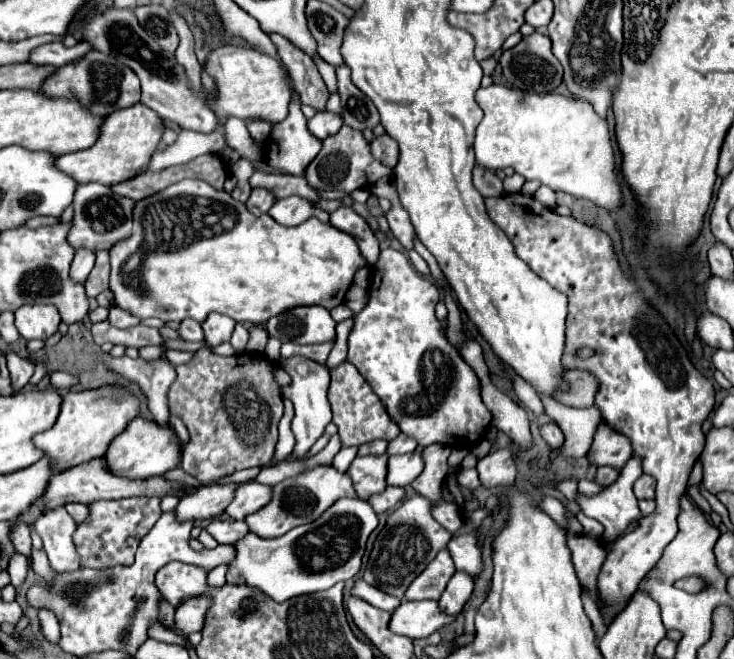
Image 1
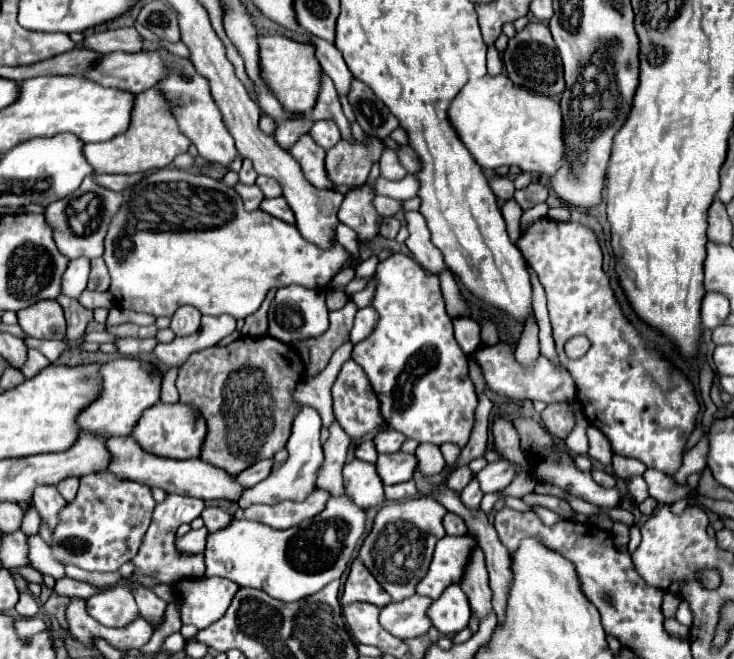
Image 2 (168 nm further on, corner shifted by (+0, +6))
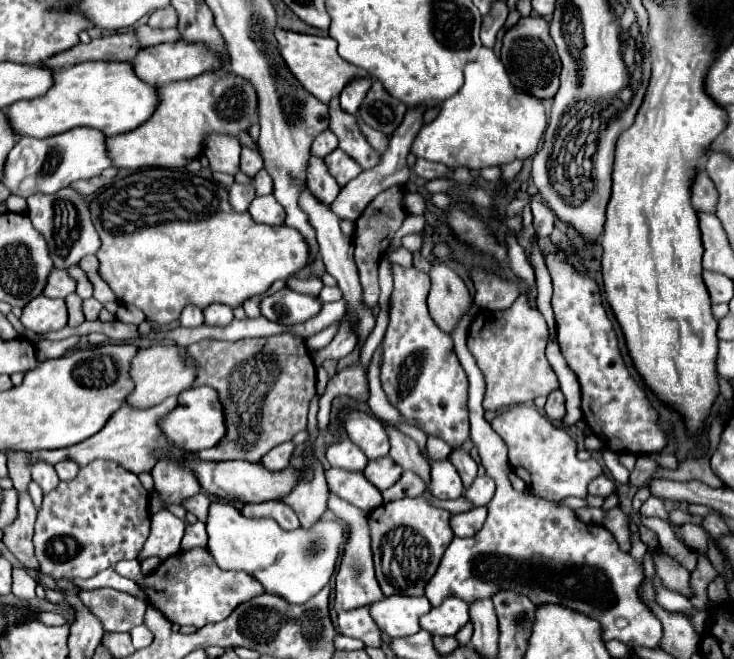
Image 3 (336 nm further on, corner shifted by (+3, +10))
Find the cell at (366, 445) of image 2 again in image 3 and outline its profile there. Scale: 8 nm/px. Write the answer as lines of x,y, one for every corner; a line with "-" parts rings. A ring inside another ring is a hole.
342,437
342,441
336,441
334,445
328,447
326,459
332,467
346,469
346,471
364,471
368,463
364,453
360,453
360,449
352,445
352,441
346,437

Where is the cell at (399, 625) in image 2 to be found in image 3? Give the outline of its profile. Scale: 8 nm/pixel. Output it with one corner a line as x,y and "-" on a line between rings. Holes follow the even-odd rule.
392,595
370,605
370,615
388,637
408,637
420,631
418,619
432,609
426,597

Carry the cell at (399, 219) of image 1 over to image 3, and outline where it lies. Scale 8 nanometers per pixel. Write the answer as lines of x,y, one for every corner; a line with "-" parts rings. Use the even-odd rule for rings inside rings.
434,261
432,271
432,289
428,295
428,309
436,325
444,333
452,333
452,325
460,319
460,313
472,305
472,297
464,281
444,263

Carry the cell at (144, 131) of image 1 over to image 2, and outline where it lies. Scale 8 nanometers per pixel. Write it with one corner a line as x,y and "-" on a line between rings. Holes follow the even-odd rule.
147,89
139,95
135,95
129,129
125,133
113,137
111,141
87,143
83,147
83,155
97,175
103,175
103,173
145,173
151,169
167,167
175,159
175,155
187,151
189,143
191,141
179,131
175,117
169,113
165,99
159,97
157,89

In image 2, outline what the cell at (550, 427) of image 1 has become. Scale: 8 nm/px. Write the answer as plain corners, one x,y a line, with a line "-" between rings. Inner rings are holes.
551,403
551,405
547,405
543,409
543,413
541,413
541,423
557,439
565,439
571,433
573,425
575,425
567,403

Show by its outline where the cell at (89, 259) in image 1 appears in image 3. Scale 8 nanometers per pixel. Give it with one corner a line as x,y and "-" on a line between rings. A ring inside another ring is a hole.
54,269
46,281
46,287
44,287
44,295
46,297
66,297
70,295
72,291
76,289
76,283
74,279
70,279
68,271
58,271

